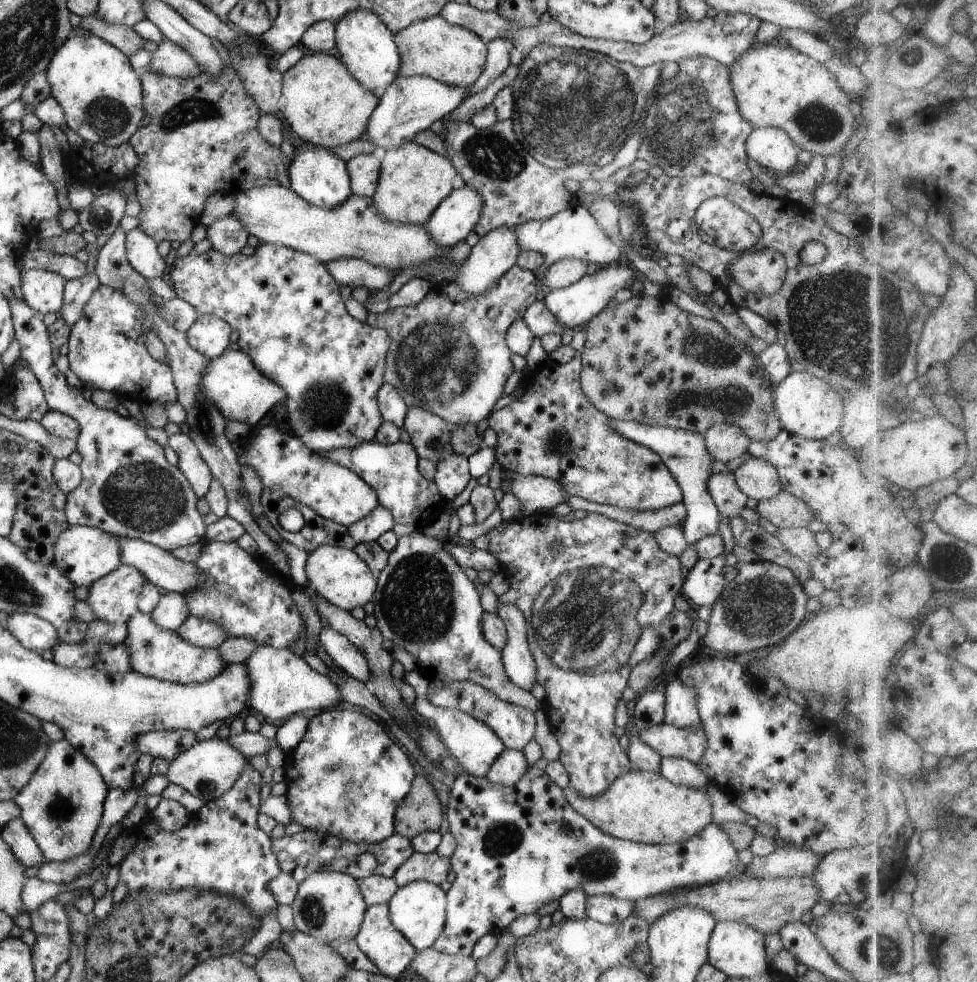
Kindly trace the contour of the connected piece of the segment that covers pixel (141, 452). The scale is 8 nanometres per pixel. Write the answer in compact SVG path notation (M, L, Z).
M14 299L10 305L14 314L15 339L20 344L19 358L26 360L27 366L39 380L49 410L62 411L80 425L76 441L77 450L82 456L80 468L83 477L81 483L66 495L64 512L69 526L98 527L112 536L140 539L168 551L204 541L207 524L196 509L199 498L183 472L177 466L168 463L164 449L147 435L145 426L140 424L136 417L124 417L116 411L98 408L91 400L84 399L80 388L70 389L64 373L58 371L55 365L48 329L42 321L41 314L23 300Z

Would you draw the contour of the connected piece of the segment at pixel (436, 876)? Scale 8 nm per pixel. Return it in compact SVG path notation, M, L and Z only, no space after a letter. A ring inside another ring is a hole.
M436 851L428 854L415 852L400 865L392 877L400 887L414 881L440 885L446 880L450 870L451 860L448 857L440 856Z

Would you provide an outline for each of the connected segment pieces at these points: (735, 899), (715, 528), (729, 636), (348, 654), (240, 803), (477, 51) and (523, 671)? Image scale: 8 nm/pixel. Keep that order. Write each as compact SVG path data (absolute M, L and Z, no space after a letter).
M812 875L773 879L726 878L710 885L702 885L684 895L670 892L639 898L633 902L632 915L638 915L651 924L673 908L694 905L712 913L717 921L741 922L752 925L764 934L778 934L780 927L789 922L800 921L802 914L811 910L818 901L821 901L821 892Z
M610 420L611 427L623 437L656 452L678 482L683 495L682 503L686 506L687 511L686 520L680 524L680 527L688 545L691 546L704 536L718 534L722 517L719 515L714 500L706 490L706 482L712 476L713 459L706 449L704 435L688 432L682 428L660 428L660 426L637 423L636 421Z
M761 560L759 562L738 562L735 565L738 574L727 583L722 594L711 606L712 614L708 620L708 633L704 636L704 644L716 652L724 653L728 657L743 658L760 650L778 645L786 639L806 618L809 597L804 593L803 584L788 570L778 564Z
M322 623L322 632L318 638L338 669L365 684L373 677L365 654L343 634Z
M247 759L247 763L241 772L241 775L238 777L238 780L233 784L231 789L228 789L220 798L216 800L211 800L210 802L204 803L204 806L195 813L191 813L190 820L181 828L176 829L175 831L168 832L165 831L158 823L152 821L145 823L144 829L146 836L144 840L136 843L132 852L126 855L126 857L121 860L120 865L120 882L127 884L128 893L130 891L150 891L150 892L160 892L160 891L182 891L190 887L203 888L204 890L216 891L219 895L228 895L237 899L240 899L245 905L248 905L253 910L253 915L259 920L258 926L262 922L262 918L268 910L276 910L277 900L272 894L272 891L269 889L269 884L273 878L278 876L278 873L281 870L278 859L271 849L271 838L269 834L266 834L263 830L260 830L260 827L257 823L257 818L260 812L260 789L262 788L261 772L255 770L254 767L250 764L250 759Z
M439 14L410 24L394 34L400 53L398 77L425 76L454 85L472 85L482 74L487 43L467 28L450 24Z
M498 603L496 614L503 620L507 641L500 651L506 676L520 688L530 691L536 684L536 667L529 649L526 621L514 603Z

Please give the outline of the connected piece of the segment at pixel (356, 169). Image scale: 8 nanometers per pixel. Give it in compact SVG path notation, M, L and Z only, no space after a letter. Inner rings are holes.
M361 154L347 161L350 186L354 195L372 198L377 189L381 162L374 155Z

